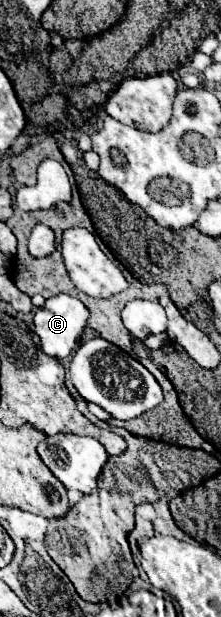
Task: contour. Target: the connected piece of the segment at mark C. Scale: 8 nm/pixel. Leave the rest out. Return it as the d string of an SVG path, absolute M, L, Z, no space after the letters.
M59 294L59 296L53 296L49 300L45 300L45 304L41 308L37 308L35 312L35 318L33 318L33 332L39 336L41 340L41 350L51 356L51 358L57 358L57 360L63 360L67 356L71 356L75 352L75 348L79 346L79 340L81 340L81 334L85 330L85 324L87 324L87 318L89 318L89 310L85 308L85 304L69 294Z

